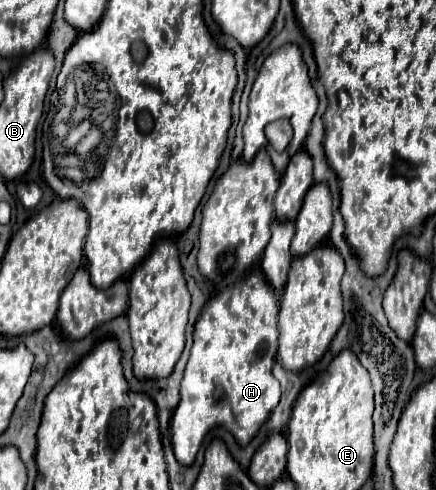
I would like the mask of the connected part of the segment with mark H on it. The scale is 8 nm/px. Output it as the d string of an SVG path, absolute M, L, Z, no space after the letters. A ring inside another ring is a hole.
M252 272L240 284L228 286L226 290L220 292L220 296L214 296L202 308L202 314L194 326L194 344L192 344L190 360L186 364L182 388L180 388L182 400L170 422L170 438L172 438L174 454L182 466L194 464L206 434L216 426L216 414L220 414L220 410L222 410L222 428L228 430L234 436L234 440L244 448L252 442L252 438L258 434L262 424L270 418L272 410L278 406L280 384L272 376L272 366L278 352L278 320L276 318L278 318L276 296L262 272ZM218 386L224 388L224 396L220 398L220 402L214 402L214 390Z

